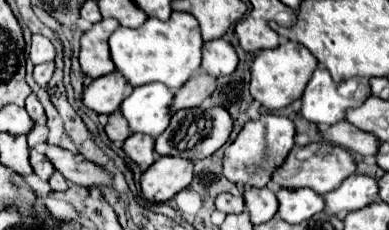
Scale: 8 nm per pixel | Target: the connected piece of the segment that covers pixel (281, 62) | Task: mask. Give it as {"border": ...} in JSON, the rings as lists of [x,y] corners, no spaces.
{"border":[[[283,42],[273,50],[261,50],[251,64],[251,96],[269,110],[281,110],[301,98],[317,66],[317,58],[297,42]]]}

